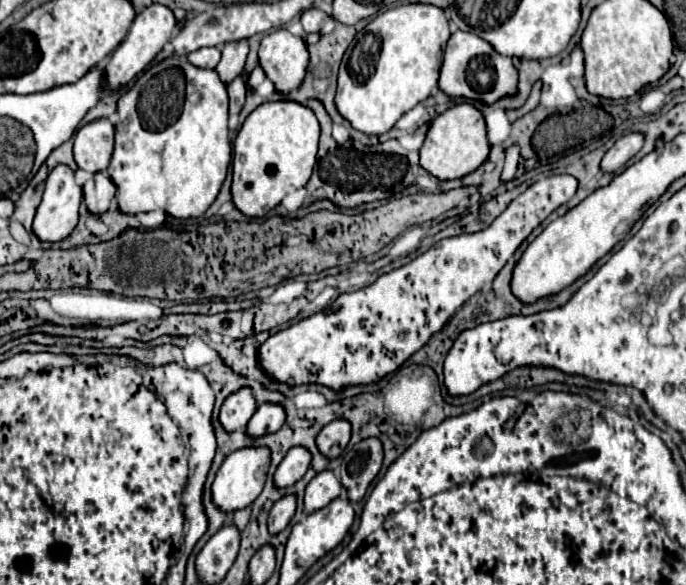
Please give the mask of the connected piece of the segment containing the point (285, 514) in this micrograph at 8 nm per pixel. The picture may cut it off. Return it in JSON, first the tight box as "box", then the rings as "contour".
{"box":[269,495,297,533],"contour":[[[285,495],[285,497],[281,497],[281,499],[273,505],[273,509],[271,509],[271,513],[269,513],[269,531],[271,531],[271,533],[283,531],[283,529],[289,525],[291,517],[295,515],[295,509],[297,509],[297,497],[295,497],[295,495]]]}

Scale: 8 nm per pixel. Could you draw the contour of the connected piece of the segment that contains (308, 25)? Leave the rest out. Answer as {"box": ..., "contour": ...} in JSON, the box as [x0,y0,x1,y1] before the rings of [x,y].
{"box":[301,7,327,33],"contour":[[[315,7],[301,13],[301,25],[307,33],[319,33],[325,19],[327,19],[327,13],[321,11],[321,9],[315,9]]]}

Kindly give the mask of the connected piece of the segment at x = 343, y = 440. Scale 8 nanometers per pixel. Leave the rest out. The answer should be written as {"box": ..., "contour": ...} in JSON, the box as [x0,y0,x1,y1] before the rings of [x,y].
{"box":[317,419,351,459],"contour":[[[335,419],[327,423],[317,435],[317,447],[323,455],[333,459],[343,453],[345,445],[349,443],[349,437],[351,437],[351,423],[343,419]]]}

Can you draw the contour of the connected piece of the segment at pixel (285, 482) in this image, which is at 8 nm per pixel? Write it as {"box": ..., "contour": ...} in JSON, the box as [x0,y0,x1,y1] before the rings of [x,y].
{"box":[275,447,311,487],"contour":[[[303,447],[289,449],[285,459],[281,461],[281,465],[275,471],[275,485],[289,487],[289,485],[297,483],[307,473],[309,465],[311,465],[311,451],[309,449],[303,449]]]}

